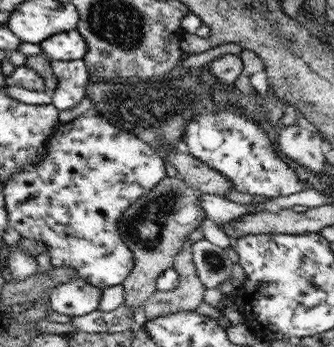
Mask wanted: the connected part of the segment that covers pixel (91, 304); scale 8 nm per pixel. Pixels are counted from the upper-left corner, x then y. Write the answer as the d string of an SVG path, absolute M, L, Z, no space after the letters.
M74 276L50 290L50 308L58 314L75 317L97 309L101 290Z

